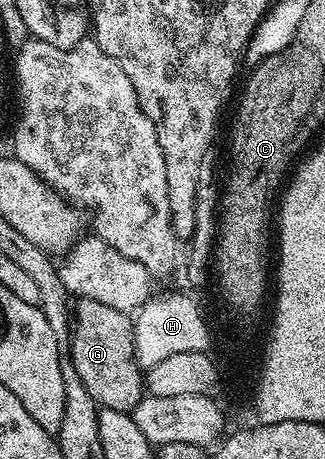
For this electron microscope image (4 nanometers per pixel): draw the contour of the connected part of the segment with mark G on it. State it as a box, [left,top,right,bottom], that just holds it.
[69,298,145,413]

